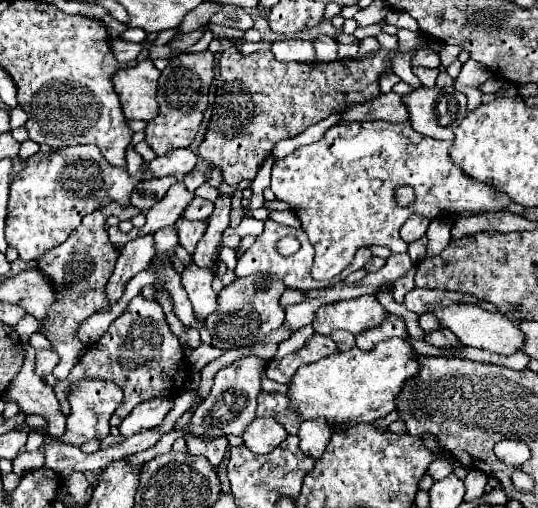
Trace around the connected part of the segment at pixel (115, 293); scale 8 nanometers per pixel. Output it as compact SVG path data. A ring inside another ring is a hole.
M152 235L138 237L136 241L130 241L124 245L124 249L120 251L120 257L116 261L116 269L114 269L114 273L106 285L106 297L108 297L106 309L112 309L112 305L118 303L126 283L150 265L152 255L154 255Z

